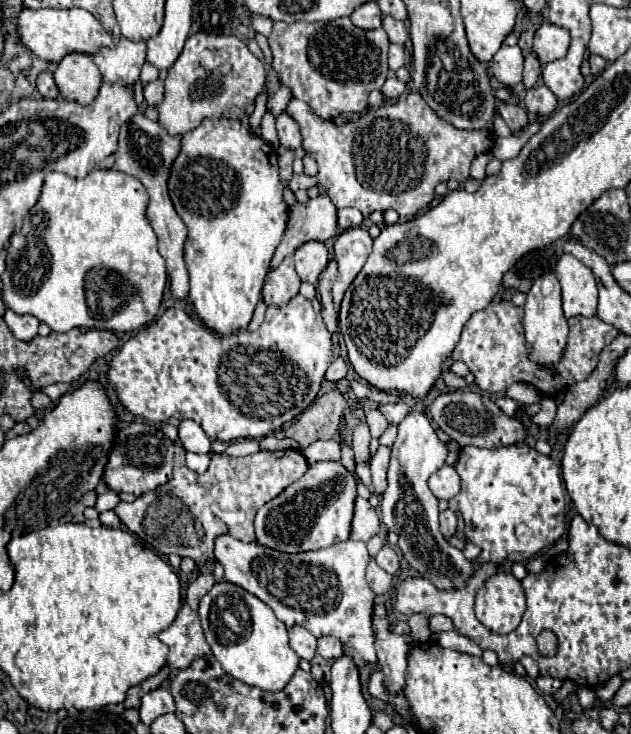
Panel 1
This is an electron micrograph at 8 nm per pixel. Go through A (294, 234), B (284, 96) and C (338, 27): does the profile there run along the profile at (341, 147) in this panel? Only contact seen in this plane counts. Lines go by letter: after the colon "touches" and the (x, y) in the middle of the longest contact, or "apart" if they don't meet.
A: touches (330, 199)
B: touches (287, 103)
C: touches (312, 109)

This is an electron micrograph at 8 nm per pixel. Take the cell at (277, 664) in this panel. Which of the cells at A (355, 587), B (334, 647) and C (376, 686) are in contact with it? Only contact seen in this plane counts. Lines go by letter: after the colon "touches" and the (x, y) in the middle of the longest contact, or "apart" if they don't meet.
A: touches (258, 599)
B: apart
C: apart

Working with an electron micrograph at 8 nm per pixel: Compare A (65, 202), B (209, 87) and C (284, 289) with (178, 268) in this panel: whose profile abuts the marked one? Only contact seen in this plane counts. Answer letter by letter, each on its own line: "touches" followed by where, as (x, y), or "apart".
A: touches (147, 215)
B: touches (166, 130)
C: apart

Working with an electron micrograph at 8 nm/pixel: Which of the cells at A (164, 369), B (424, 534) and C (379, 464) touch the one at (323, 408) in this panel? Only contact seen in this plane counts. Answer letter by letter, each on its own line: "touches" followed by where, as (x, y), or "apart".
A: touches (302, 410)
B: apart
C: apart

